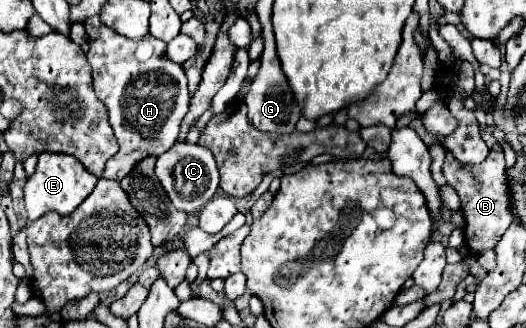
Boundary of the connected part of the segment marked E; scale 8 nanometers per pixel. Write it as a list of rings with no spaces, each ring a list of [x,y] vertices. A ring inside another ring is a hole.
[[[44,152],[38,156],[36,172],[28,178],[24,186],[24,200],[26,200],[27,222],[40,218],[48,210],[56,210],[60,216],[68,216],[74,212],[94,190],[98,178],[92,176],[74,156],[66,154],[50,154]]]

